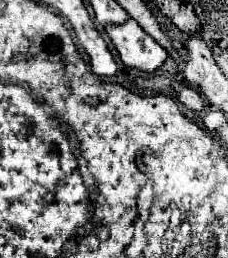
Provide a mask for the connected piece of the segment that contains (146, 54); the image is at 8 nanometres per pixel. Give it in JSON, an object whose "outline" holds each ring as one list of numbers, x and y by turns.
{"outline":[[129,20,129,24,121,26,107,26,105,30,113,40,123,64,129,68,155,72,167,58,165,48,145,34,135,20]]}

